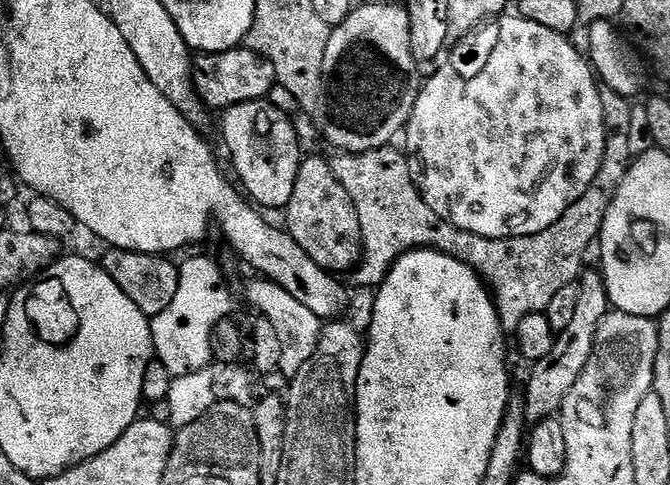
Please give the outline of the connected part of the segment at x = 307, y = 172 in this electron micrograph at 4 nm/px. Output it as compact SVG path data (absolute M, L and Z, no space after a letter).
M308 155L301 159L296 169L296 180L292 183L292 197L286 205L287 212L287 235L318 267L329 274L357 267L362 256L360 224L350 198L335 182L327 159Z

